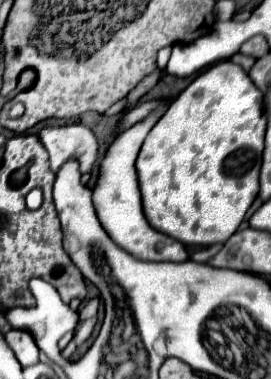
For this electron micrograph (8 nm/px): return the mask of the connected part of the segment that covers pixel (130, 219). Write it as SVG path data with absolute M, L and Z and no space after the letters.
M166 107L156 109L144 121L136 123L134 127L130 127L122 135L118 135L118 139L110 145L110 149L106 151L106 157L100 163L100 177L98 177L98 183L94 187L92 197L94 197L94 207L96 207L100 223L104 225L106 233L112 237L112 241L116 241L116 245L120 245L124 251L132 253L140 261L174 261L174 263L182 263L182 261L188 261L186 247L180 241L156 231L146 221L144 211L142 211L142 201L140 201L136 169L134 169L134 161L138 157L138 151L140 151L140 147L142 147L142 143L148 135L148 131L156 125L156 121L160 119L160 115L164 111L166 111Z

